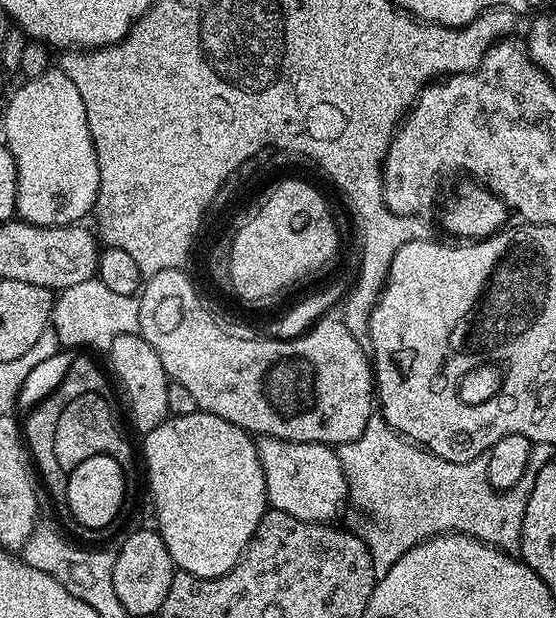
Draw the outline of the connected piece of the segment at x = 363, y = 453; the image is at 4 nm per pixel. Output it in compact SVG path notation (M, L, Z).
M382 417L372 418L370 425L359 439L338 443L337 453L341 468L347 477L347 492L350 501L355 501L359 510L371 517L372 526L365 533L365 541L376 575L381 576L409 548L426 538L437 534L470 534L504 552L515 552L521 540L521 524L531 485L535 483L534 473L528 472L515 486L507 490L496 490L488 482L486 469L478 461L446 462L424 446L404 438L397 430L392 430Z

